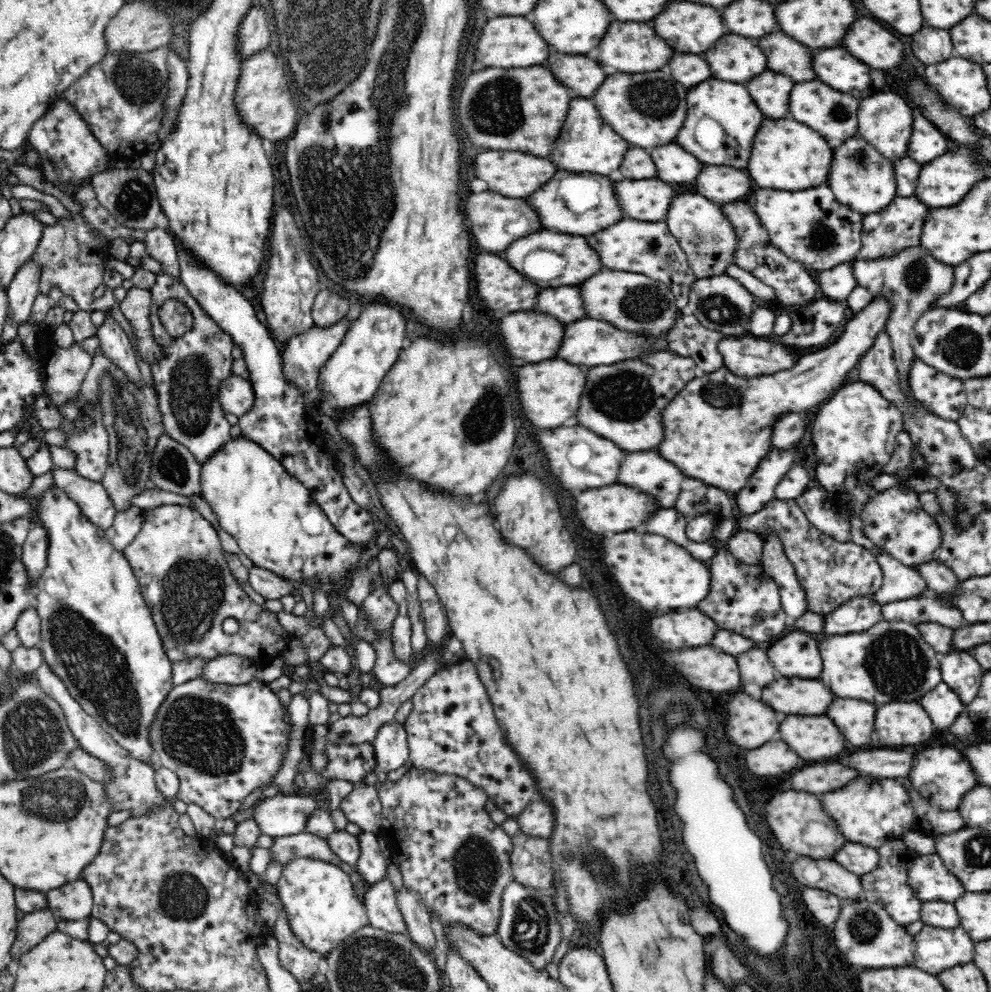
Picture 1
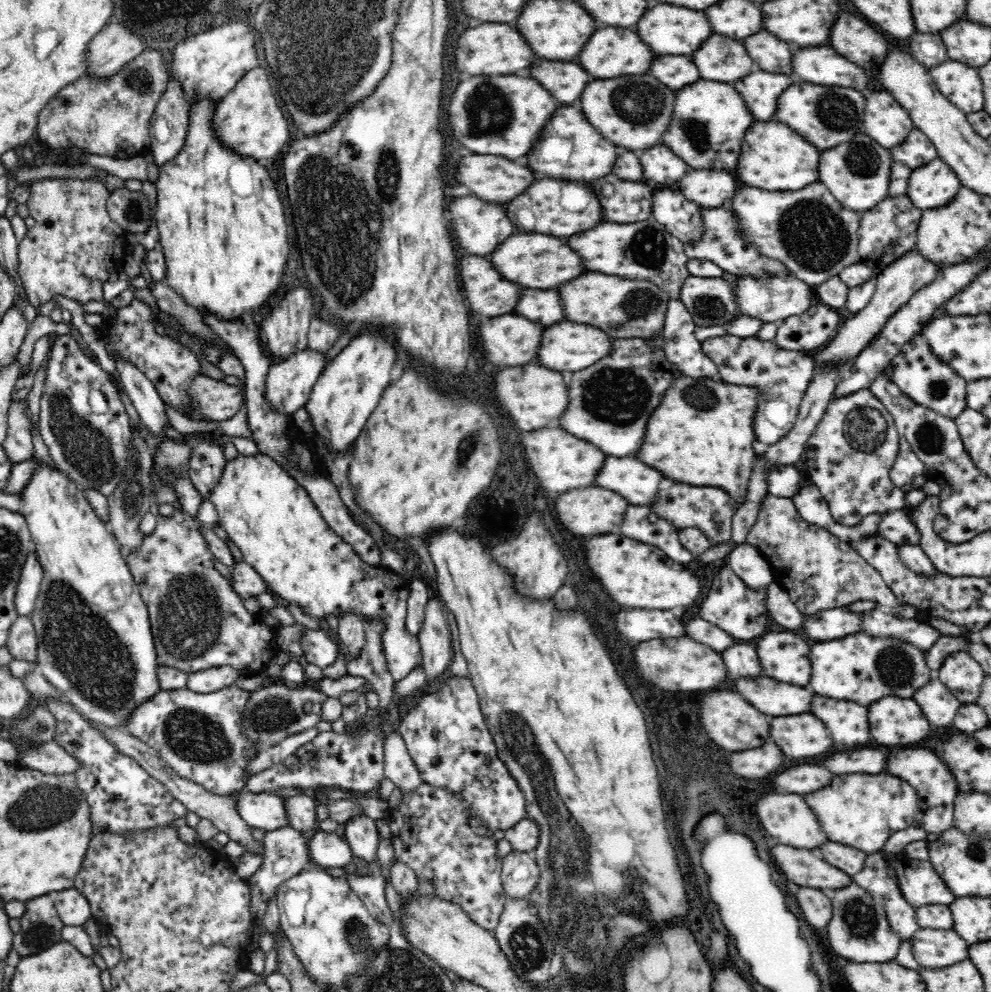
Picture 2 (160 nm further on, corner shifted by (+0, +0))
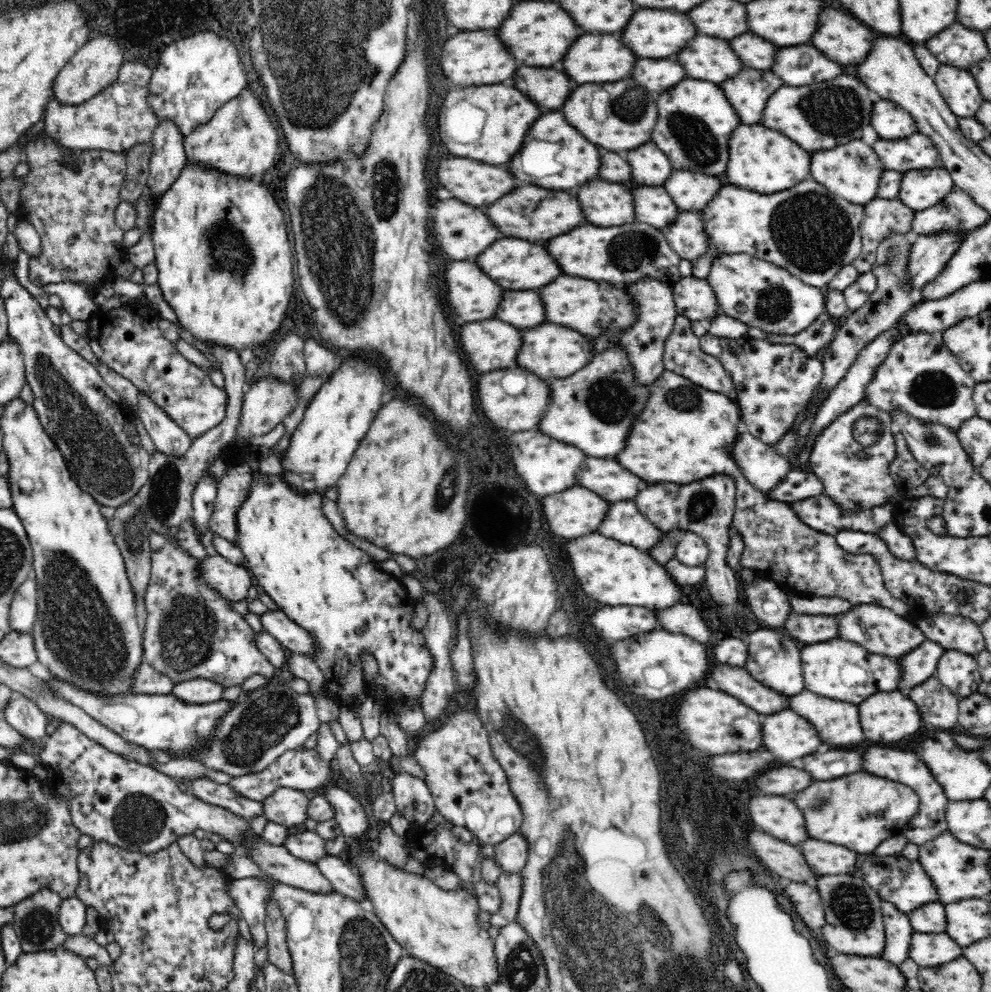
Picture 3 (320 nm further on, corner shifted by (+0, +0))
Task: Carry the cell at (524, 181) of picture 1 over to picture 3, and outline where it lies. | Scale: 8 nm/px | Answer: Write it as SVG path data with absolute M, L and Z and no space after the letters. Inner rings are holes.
M452 158L452 160L440 162L436 170L436 178L446 190L452 192L456 200L462 200L470 206L488 206L500 196L514 190L514 178L506 172L506 168L488 166L478 160L468 160L468 158Z

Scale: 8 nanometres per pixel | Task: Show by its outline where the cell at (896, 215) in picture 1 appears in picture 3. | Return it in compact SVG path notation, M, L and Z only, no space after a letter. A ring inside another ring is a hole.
M876 197L863 205L859 225L861 252L851 264L860 273L870 271L876 262L876 250L880 240L892 232L906 233L912 230L914 214L914 211L898 198L886 200Z

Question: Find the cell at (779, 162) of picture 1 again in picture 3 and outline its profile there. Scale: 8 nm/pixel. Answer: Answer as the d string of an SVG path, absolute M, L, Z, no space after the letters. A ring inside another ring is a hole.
M740 124L730 140L730 160L726 170L726 180L730 184L760 192L772 194L780 190L788 190L800 180L806 180L810 174L810 154L802 150L798 144L782 136L780 132L772 132L762 124Z

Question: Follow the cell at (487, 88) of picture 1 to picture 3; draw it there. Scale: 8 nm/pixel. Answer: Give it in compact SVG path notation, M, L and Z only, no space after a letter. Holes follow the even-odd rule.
M490 84L490 86L472 86L472 88L458 88L448 90L446 100L442 102L440 114L442 118L438 118L438 134L444 142L444 146L456 154L456 156L464 156L464 158L474 158L474 160L482 160L484 164L506 164L512 160L512 156L522 148L524 136L528 132L528 128L534 124L534 120L540 116L540 108L530 102L526 96L522 96L516 88L506 88L502 84ZM466 102L484 110L486 112L486 122L482 128L482 134L478 138L474 138L474 142L462 142L458 140L458 128L450 128L448 132L448 118L446 116L466 116Z

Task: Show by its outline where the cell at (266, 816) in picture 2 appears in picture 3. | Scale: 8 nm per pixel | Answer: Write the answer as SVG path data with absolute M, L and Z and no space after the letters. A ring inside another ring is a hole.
M206 775L196 778L182 777L179 783L184 783L184 788L200 800L223 806L238 816L251 819L262 814L261 801L253 801L240 796L234 793L227 784L220 784Z

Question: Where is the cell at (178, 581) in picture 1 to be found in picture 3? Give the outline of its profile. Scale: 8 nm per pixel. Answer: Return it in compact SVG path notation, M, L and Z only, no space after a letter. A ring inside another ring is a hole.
M166 537L165 545L151 554L151 576L148 592L144 596L146 606L146 632L143 637L143 661L154 667L156 671L170 677L172 683L178 684L192 679L206 679L218 685L222 690L228 687L240 687L245 680L260 674L267 684L279 680L277 667L260 649L255 646L255 632L245 622L244 617L230 608L230 604L218 592L209 588L199 574L199 560L174 547L170 537Z

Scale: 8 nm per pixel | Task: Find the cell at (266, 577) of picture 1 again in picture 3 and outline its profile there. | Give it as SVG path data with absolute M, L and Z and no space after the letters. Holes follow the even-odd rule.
M222 555L199 560L199 574L209 588L216 590L228 602L244 601L252 584L251 574L244 564L237 565Z

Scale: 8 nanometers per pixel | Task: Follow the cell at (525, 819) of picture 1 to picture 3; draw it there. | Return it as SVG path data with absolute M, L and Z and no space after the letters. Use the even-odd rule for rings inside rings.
M520 832L494 845L492 858L498 863L502 873L508 873L508 875L520 873L527 864L527 857L528 845Z

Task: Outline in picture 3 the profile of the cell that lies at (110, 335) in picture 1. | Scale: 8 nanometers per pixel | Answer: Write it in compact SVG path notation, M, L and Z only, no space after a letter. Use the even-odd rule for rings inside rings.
M144 393L139 394L138 415L160 453L168 457L183 457L188 452L193 438Z

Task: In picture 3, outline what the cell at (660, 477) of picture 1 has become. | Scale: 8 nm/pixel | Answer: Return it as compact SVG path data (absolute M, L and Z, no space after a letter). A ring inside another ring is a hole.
M586 458L578 472L578 484L608 502L632 500L640 488L648 486L644 480L632 476L632 472L610 458Z

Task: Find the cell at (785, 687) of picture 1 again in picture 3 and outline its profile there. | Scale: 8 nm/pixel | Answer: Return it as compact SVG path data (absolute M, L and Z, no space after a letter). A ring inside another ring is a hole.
M710 664L707 678L716 682L716 688L737 698L761 716L772 715L789 708L789 697L784 697L756 681L744 667L729 664Z

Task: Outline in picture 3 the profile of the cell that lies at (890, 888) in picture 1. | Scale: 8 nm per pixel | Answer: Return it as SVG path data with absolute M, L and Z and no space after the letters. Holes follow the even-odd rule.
M882 902L881 909L885 922L885 942L880 958L899 965L909 957L911 938L915 932L908 915L901 913L894 904Z

